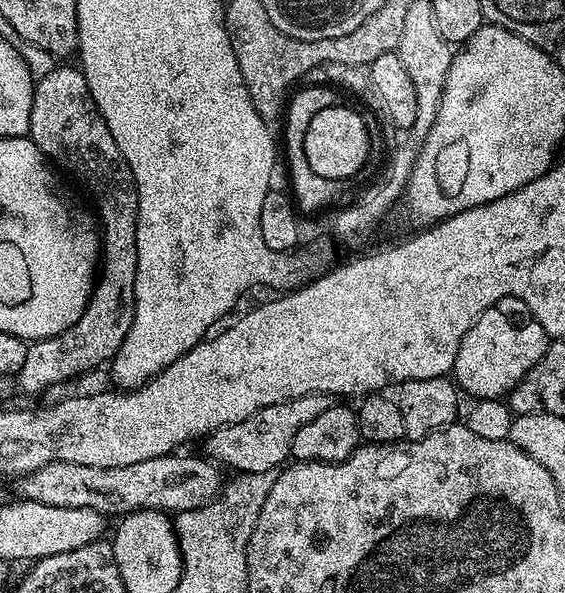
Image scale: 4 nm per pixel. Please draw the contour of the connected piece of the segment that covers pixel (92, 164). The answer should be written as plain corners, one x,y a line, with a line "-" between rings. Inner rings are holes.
58,64
52,72
48,72
48,76
37,79
34,84
34,95
32,96
32,112
30,113
30,133
28,135
30,141
36,144
36,148
40,148
40,152
45,154
47,159
55,167
63,166
76,181
82,182
82,186
88,193
94,197
93,209
98,209
97,217
100,219
100,273
97,275
94,283
94,290
90,293
88,304
84,308
84,312
80,316
80,320
76,320
76,324
72,324
72,328
68,328
64,332
60,332
51,338
45,338
39,342
32,342
28,345
28,357
24,359
24,368
20,368
20,372
16,375
16,383
26,394
42,394
49,386
54,386
57,382
66,382
69,378
74,378
77,374
86,374
89,370
94,370
98,365
109,363
114,357
114,353
120,348
120,344
124,344
124,336
128,336
128,328
132,328
132,316
134,315
134,293
136,292
136,224
138,223
138,193
136,192
136,180
132,176
132,168
128,168
128,164
124,160
124,156
120,152
120,148
116,148
116,140
112,140
112,132
108,132
108,124
104,124
104,116
100,116
100,112
96,108
96,100
92,100
92,92
88,92
88,80
84,80
81,69
74,64

